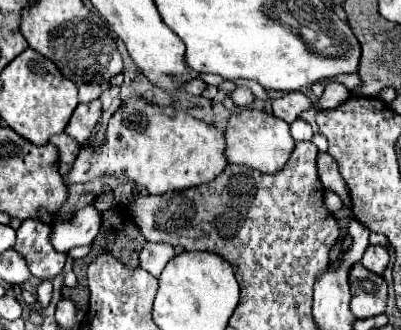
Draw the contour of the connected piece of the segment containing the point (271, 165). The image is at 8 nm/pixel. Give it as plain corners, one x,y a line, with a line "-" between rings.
244,108
232,114
224,136
226,136
226,160
230,164
250,166
266,174
274,174
278,168
282,168
294,150
294,138
290,136
290,126
272,114
252,108

